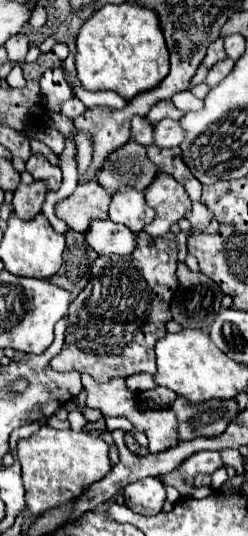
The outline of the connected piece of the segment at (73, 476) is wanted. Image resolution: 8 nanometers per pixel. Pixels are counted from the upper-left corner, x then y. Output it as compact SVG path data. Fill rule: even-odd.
M42 426L30 438L18 440L18 460L24 474L26 506L34 516L78 496L84 486L104 478L104 474L112 468L108 444L102 438L94 438L88 432L56 430L52 426Z

